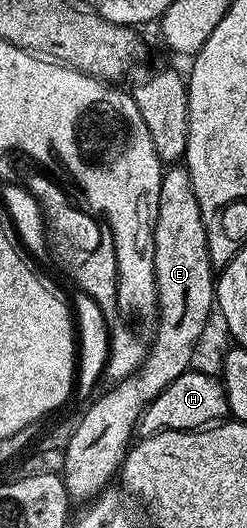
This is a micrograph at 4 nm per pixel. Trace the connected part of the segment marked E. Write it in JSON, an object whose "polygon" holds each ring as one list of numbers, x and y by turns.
{"polygon":[[171,164,164,169,161,180,161,204,157,212,155,225,155,275,157,276,157,292,159,293,159,328,155,332,155,339,147,359,135,374,131,374,121,382,116,382,103,395,100,393,94,399,95,403,83,414,83,419,76,421,76,431,69,446,64,450,63,471,61,477,68,495,72,499,94,499,96,494,102,494,112,485,111,477,120,473,123,460,127,456,129,447,137,434,139,420,145,408,151,403,177,376,186,374,192,369,191,357,203,338,203,329,211,318,211,310,216,309,215,284,217,281,216,267,211,264,209,244,207,243,207,229,201,216,201,208,197,204,197,192,193,190,193,180,186,165]]}

